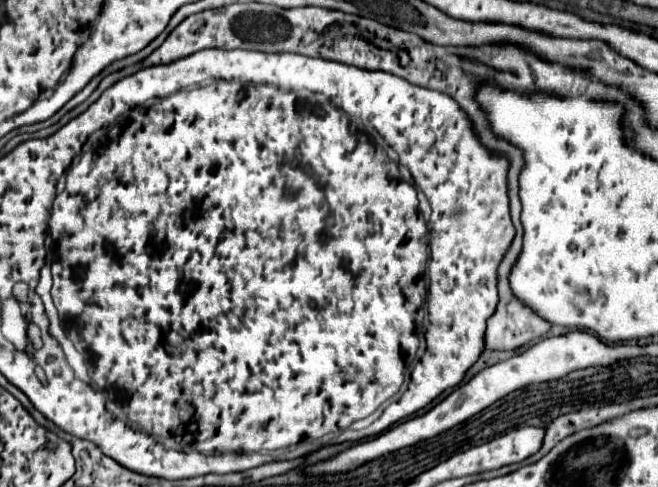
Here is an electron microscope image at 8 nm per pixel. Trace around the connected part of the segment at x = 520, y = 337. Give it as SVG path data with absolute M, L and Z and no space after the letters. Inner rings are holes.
M497 281L499 303L495 313L487 319L485 331L485 349L493 351L511 351L519 349L533 339L543 337L549 331L549 323L539 319L533 311L513 299L509 287L503 281Z

